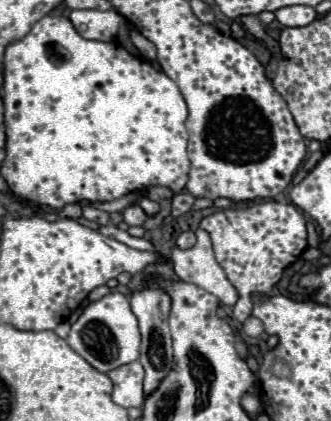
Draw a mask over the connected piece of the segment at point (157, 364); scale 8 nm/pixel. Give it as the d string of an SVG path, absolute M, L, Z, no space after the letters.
M149 286L149 288L143 288L143 290L139 290L139 292L135 292L131 296L131 308L133 308L133 314L139 320L139 330L141 330L141 356L139 356L139 362L145 368L143 392L145 392L145 398L147 398L149 394L153 394L157 390L161 380L173 368L171 332L169 332L169 326L167 326L167 312L171 308L171 300L169 300L169 296L161 288Z

